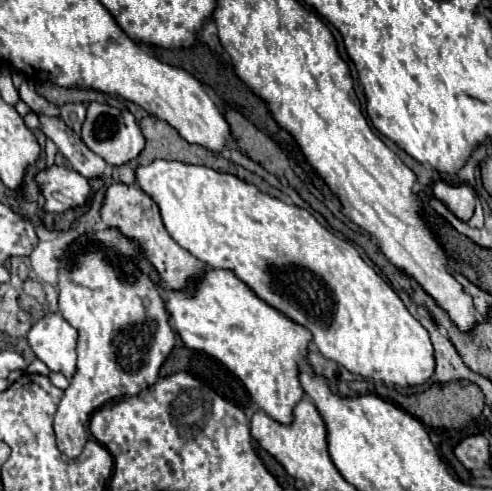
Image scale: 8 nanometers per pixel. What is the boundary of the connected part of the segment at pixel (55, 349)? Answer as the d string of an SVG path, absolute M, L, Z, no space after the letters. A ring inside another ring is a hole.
M58 312L40 318L28 332L28 344L34 354L52 370L72 378L76 372L78 332Z

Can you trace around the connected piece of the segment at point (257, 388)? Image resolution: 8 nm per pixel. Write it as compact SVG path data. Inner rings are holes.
M210 268L196 284L194 294L168 292L166 308L172 314L172 328L188 348L224 360L224 364L248 384L252 400L256 400L272 420L280 424L290 424L294 420L294 406L304 396L298 376L302 368L306 368L308 346L312 342L312 334L304 326L294 324L260 300L230 270Z

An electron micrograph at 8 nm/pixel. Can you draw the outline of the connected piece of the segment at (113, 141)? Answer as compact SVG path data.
M98 102L88 104L88 112L86 112L86 120L82 124L80 136L82 136L82 142L92 152L100 154L100 158L104 158L104 162L110 166L120 166L134 160L144 148L144 136L134 116L128 110L118 110L108 104L98 104Z

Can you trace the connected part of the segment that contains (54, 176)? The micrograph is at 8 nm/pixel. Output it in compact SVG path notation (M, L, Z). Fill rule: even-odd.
M52 166L38 174L38 182L46 196L48 212L62 212L76 206L84 206L90 194L90 182L76 170L64 166ZM68 192L68 198L64 196Z

